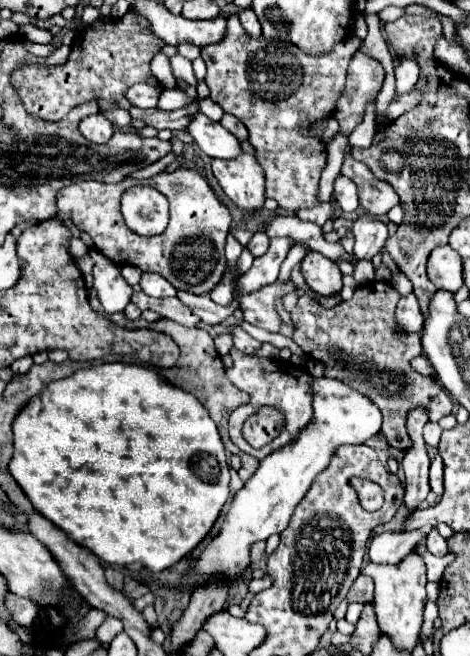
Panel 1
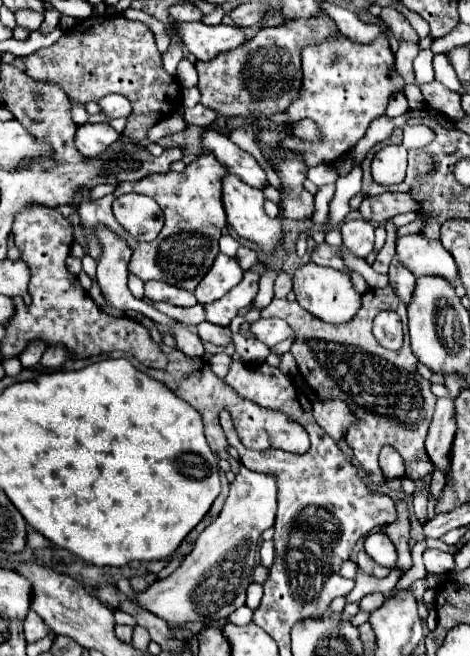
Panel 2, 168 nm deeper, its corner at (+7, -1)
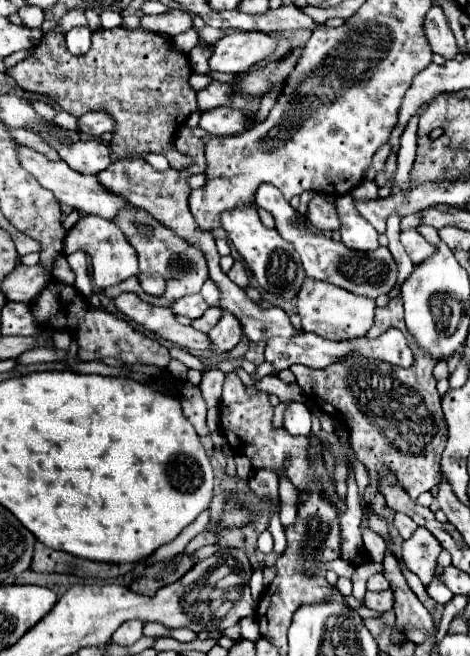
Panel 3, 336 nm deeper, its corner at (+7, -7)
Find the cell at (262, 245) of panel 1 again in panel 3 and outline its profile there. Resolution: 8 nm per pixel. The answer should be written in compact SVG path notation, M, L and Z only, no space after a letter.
M234 261L228 277L230 277L238 287L242 287L242 289L248 285L248 275L246 275L246 269L244 269L244 265L242 265L240 261Z

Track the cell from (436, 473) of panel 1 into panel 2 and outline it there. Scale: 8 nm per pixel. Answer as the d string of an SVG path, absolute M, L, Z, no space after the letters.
M424 483L422 489L416 491L416 497L414 497L414 513L420 521L420 525L426 525L430 521L428 513L426 513L426 497L428 497L428 485Z

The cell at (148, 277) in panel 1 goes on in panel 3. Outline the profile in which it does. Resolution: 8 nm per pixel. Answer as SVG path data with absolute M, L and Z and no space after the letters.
M186 295L186 297L182 297L182 299L176 299L176 301L172 301L172 305L170 305L170 311L172 313L178 313L178 315L186 315L188 319L196 319L196 317L200 317L204 311L208 309L208 305L206 305L206 301L202 299L202 295Z

